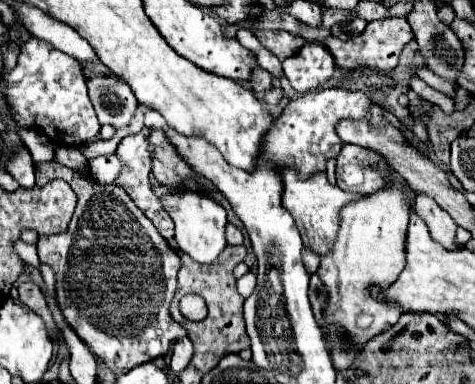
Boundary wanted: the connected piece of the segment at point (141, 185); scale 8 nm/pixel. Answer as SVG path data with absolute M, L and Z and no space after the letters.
M136 134L136 136L128 136L124 138L120 144L118 144L118 150L116 150L116 156L120 158L120 162L124 162L124 170L120 172L120 178L116 178L116 186L124 188L128 192L128 196L136 202L136 206L152 220L152 224L156 226L156 230L166 238L174 238L174 224L172 224L172 218L168 216L168 212L162 208L160 204L160 198L152 192L150 188L150 164L152 164L152 158L150 158L150 150L148 150L148 142L146 142L146 136L144 134Z

